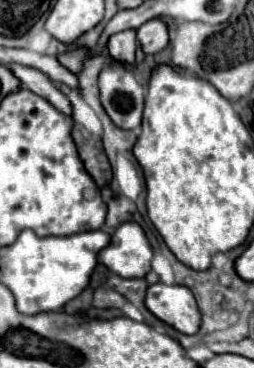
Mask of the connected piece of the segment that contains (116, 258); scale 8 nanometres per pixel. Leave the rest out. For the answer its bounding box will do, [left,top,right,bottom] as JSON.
[99,223,153,277]

